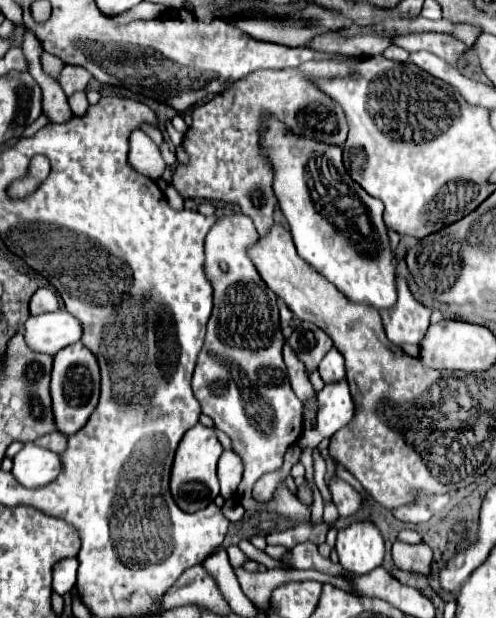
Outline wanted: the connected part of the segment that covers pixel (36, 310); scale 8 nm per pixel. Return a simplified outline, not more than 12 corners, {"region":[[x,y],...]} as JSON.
{"region":[[43,287],[29,301],[31,315],[59,309],[57,293]]}

